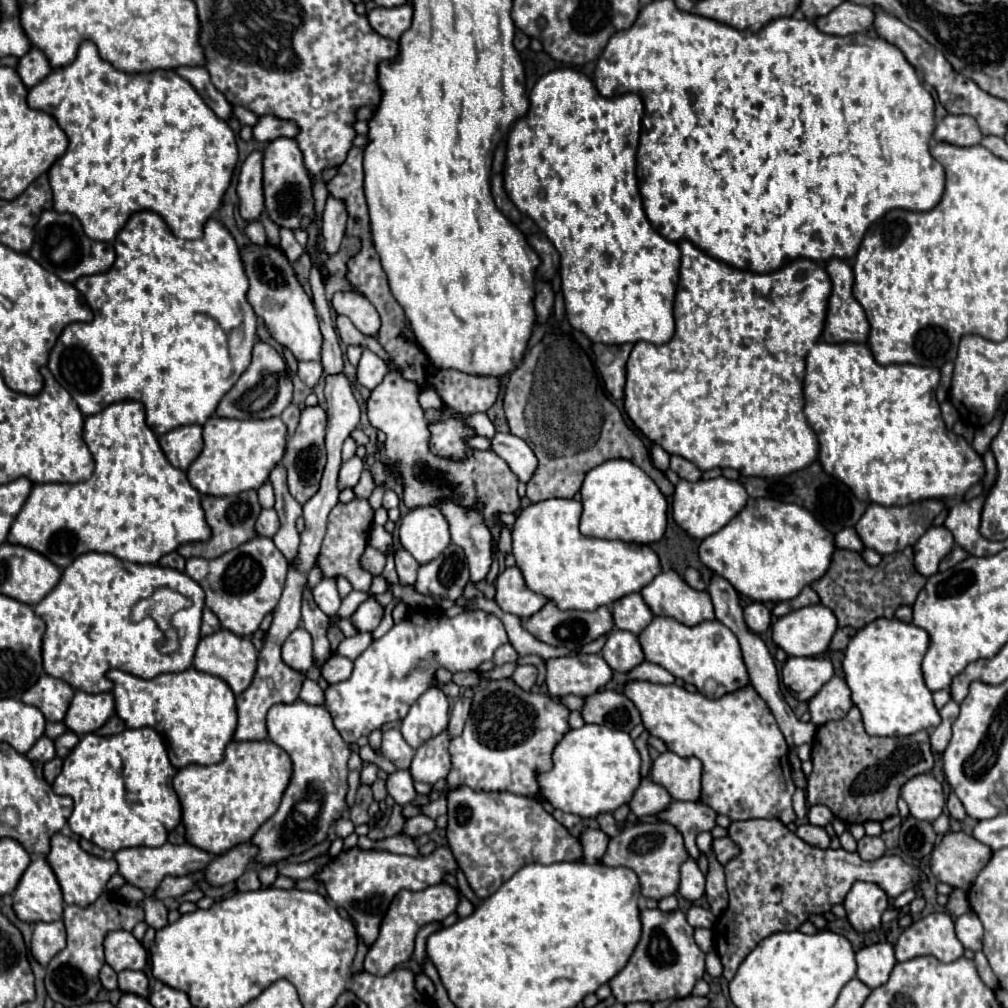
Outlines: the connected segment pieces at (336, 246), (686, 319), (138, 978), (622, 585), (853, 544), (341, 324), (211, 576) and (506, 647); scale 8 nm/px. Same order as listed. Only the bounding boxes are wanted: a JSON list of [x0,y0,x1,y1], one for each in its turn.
[[322,196,346,256],[624,240,830,478],[118,970,148,998],[512,498,660,610],[834,528,864,552],[336,316,388,362],[186,536,288,636],[494,642,518,666]]

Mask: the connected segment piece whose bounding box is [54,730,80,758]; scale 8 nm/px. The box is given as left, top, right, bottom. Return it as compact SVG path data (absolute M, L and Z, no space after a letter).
M66 730L60 738L56 738L56 740L54 740L54 744L56 744L56 756L66 758L66 756L70 754L70 750L78 744L78 740L80 740L80 738L78 738L74 732Z

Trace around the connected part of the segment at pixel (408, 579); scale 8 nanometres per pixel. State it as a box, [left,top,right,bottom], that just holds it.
[394,548,418,584]

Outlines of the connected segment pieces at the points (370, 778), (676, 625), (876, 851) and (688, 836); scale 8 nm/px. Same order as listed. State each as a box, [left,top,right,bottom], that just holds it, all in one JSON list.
[[360,763,378,786],[640,616,748,698],[858,836,886,860],[658,800,716,860]]

